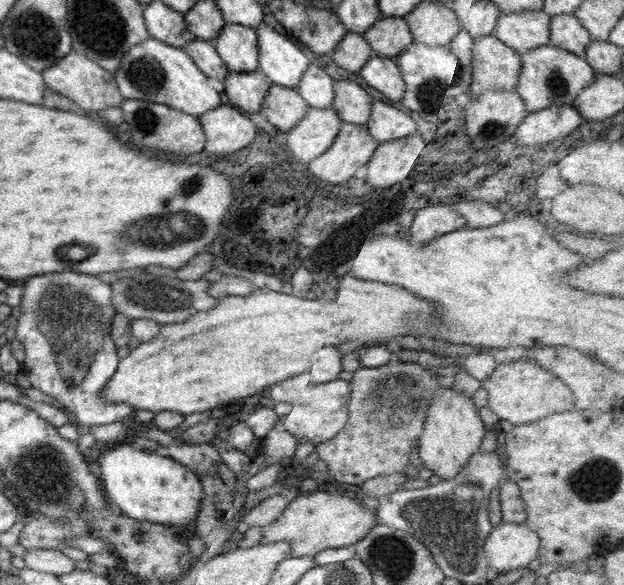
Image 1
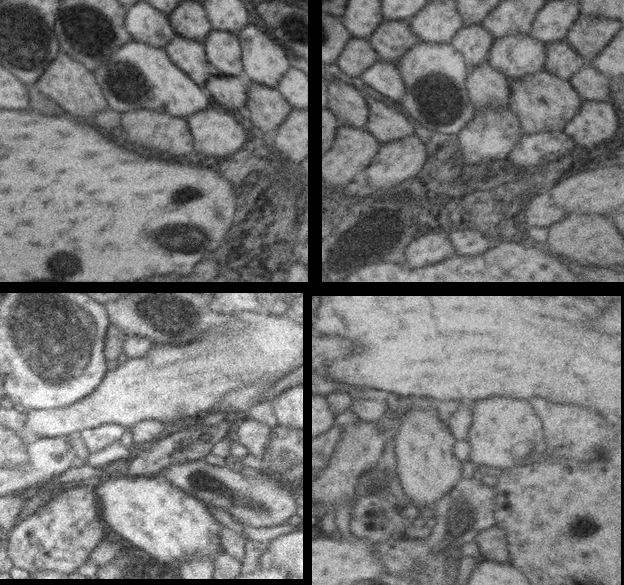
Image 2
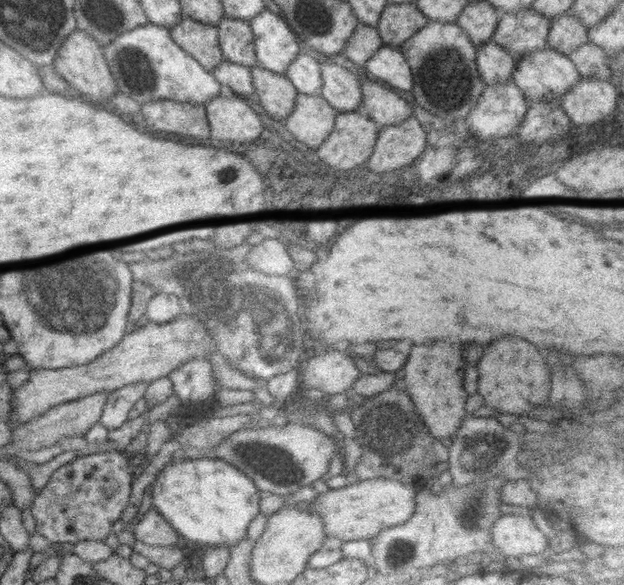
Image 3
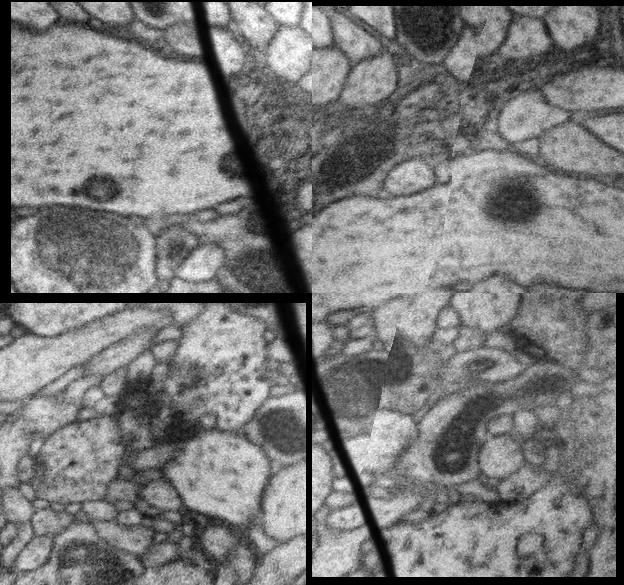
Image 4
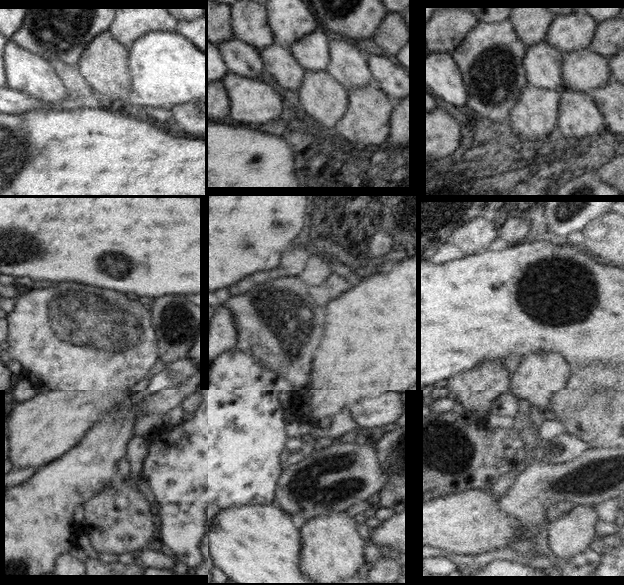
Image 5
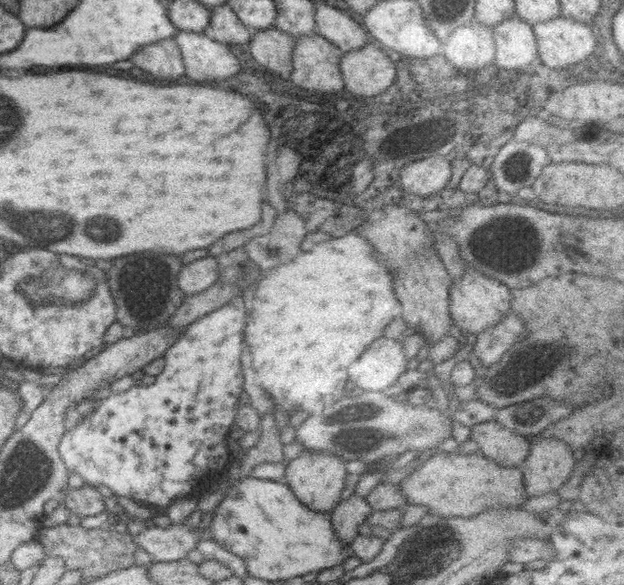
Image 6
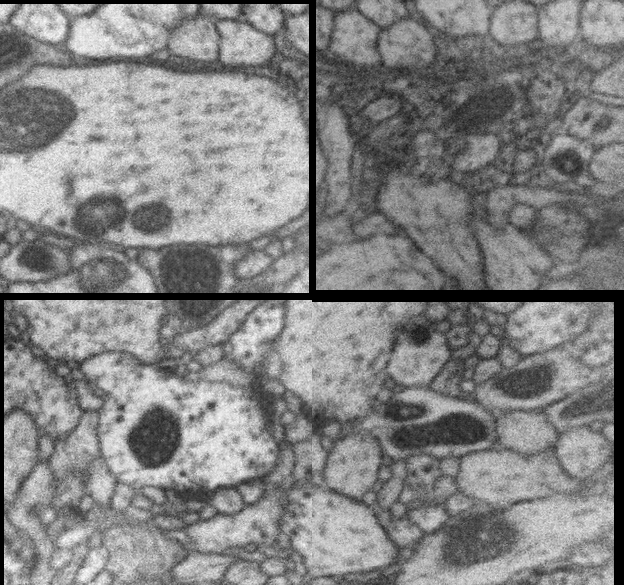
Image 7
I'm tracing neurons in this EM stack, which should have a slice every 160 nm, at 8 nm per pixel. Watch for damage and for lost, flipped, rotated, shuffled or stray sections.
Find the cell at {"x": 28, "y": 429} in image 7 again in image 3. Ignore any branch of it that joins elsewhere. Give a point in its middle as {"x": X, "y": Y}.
{"x": 154, "y": 352}

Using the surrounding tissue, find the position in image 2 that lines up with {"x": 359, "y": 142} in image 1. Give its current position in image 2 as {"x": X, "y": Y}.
{"x": 360, "y": 152}

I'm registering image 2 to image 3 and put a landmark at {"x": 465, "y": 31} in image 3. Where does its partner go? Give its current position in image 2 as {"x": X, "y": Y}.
{"x": 462, "y": 44}

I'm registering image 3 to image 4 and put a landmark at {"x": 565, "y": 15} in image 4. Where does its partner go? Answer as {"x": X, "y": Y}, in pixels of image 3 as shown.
{"x": 579, "y": 84}

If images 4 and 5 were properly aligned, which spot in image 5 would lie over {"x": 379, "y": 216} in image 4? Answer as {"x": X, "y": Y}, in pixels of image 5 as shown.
{"x": 443, "y": 280}

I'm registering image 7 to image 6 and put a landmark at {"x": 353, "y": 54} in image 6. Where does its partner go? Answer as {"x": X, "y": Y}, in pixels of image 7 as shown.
{"x": 400, "y": 40}

